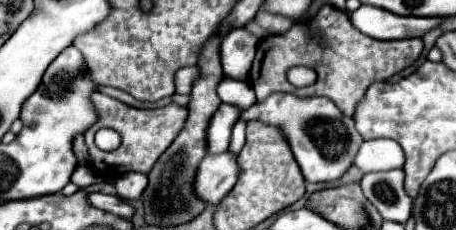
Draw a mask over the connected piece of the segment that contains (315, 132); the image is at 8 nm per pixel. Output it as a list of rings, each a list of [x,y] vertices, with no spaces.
[[[278,92],[244,110],[242,118],[276,126],[286,136],[306,182],[338,180],[354,162],[354,156],[364,142],[354,128],[354,120],[344,116],[330,98],[300,98],[296,94]]]

